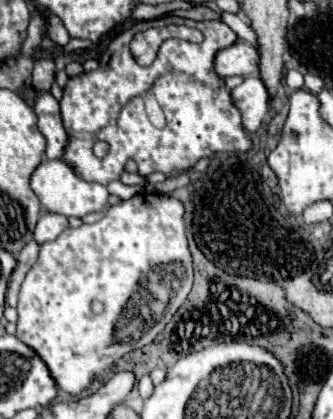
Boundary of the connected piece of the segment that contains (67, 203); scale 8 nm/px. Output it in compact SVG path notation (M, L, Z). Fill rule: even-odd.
M44 160L32 174L30 180L32 190L36 192L36 196L40 198L42 206L48 212L56 212L56 214L64 214L64 216L86 216L90 212L100 212L106 204L108 204L108 190L106 186L98 184L98 182L86 182L82 180L76 170L64 162L64 160Z

